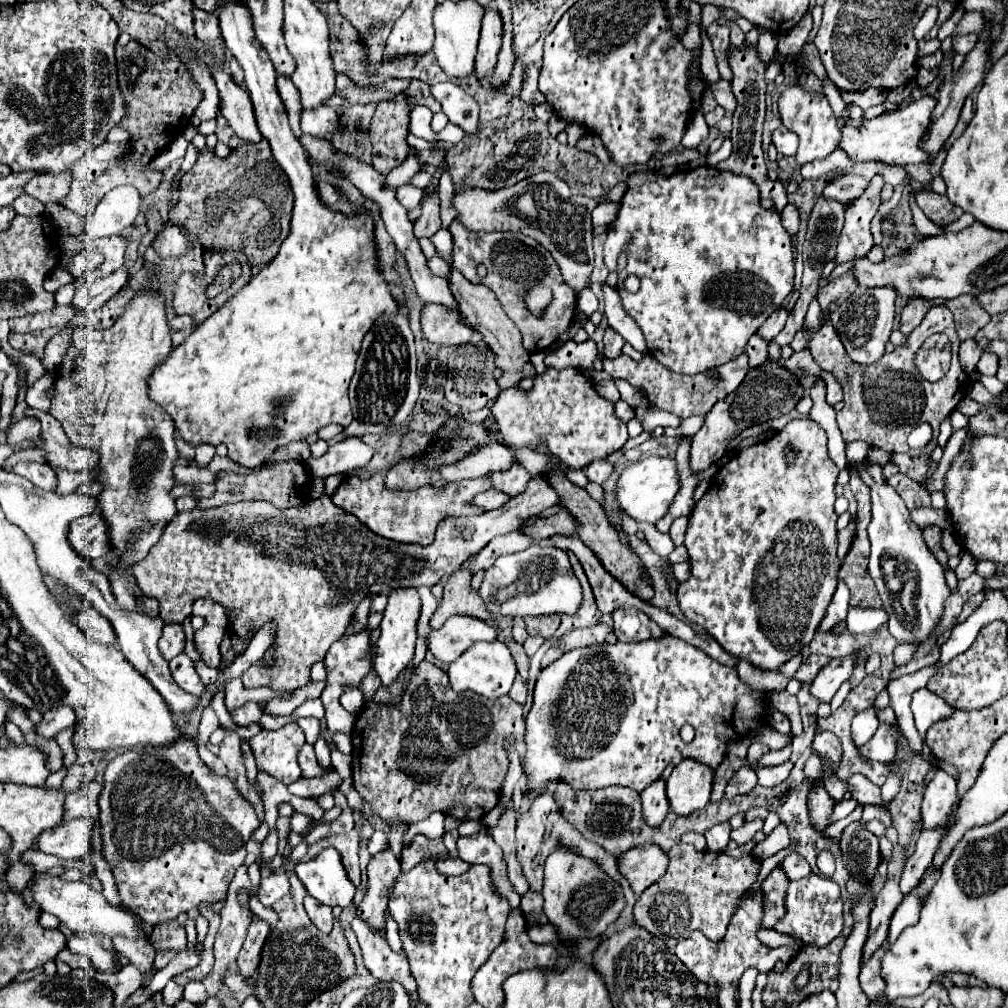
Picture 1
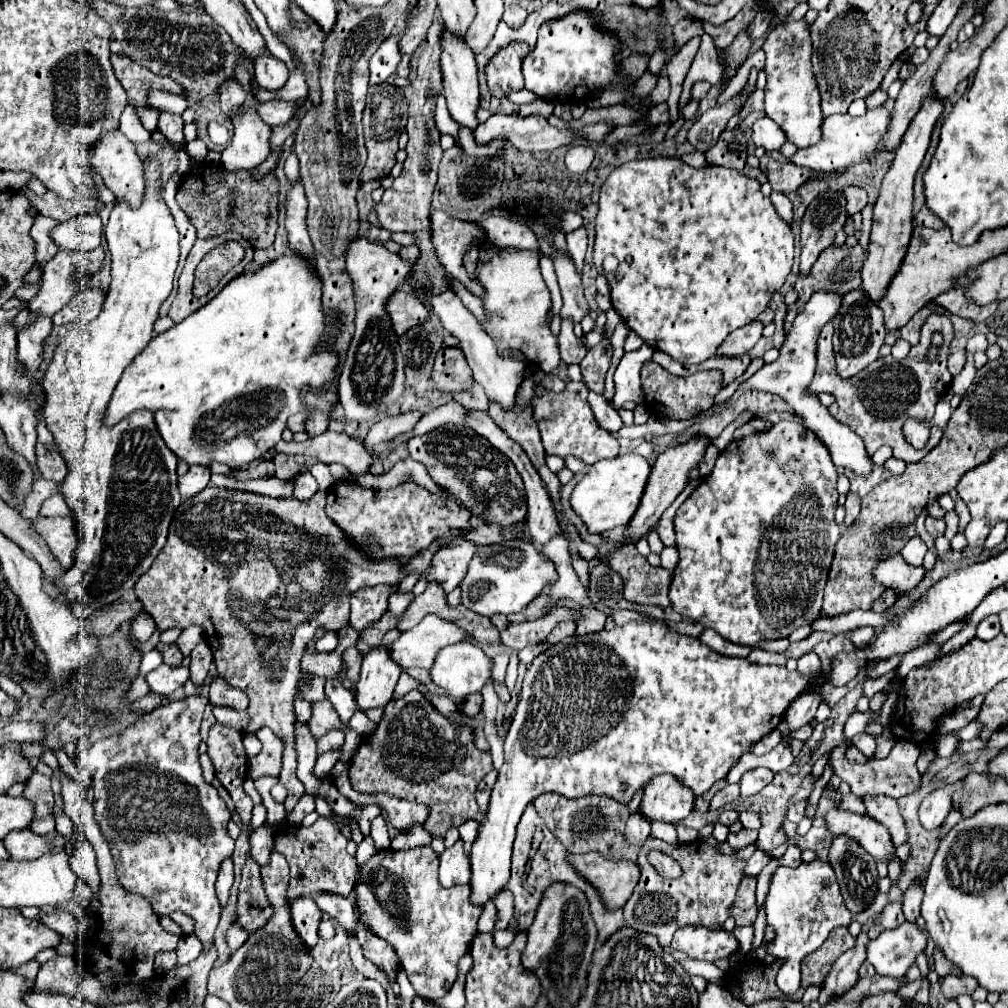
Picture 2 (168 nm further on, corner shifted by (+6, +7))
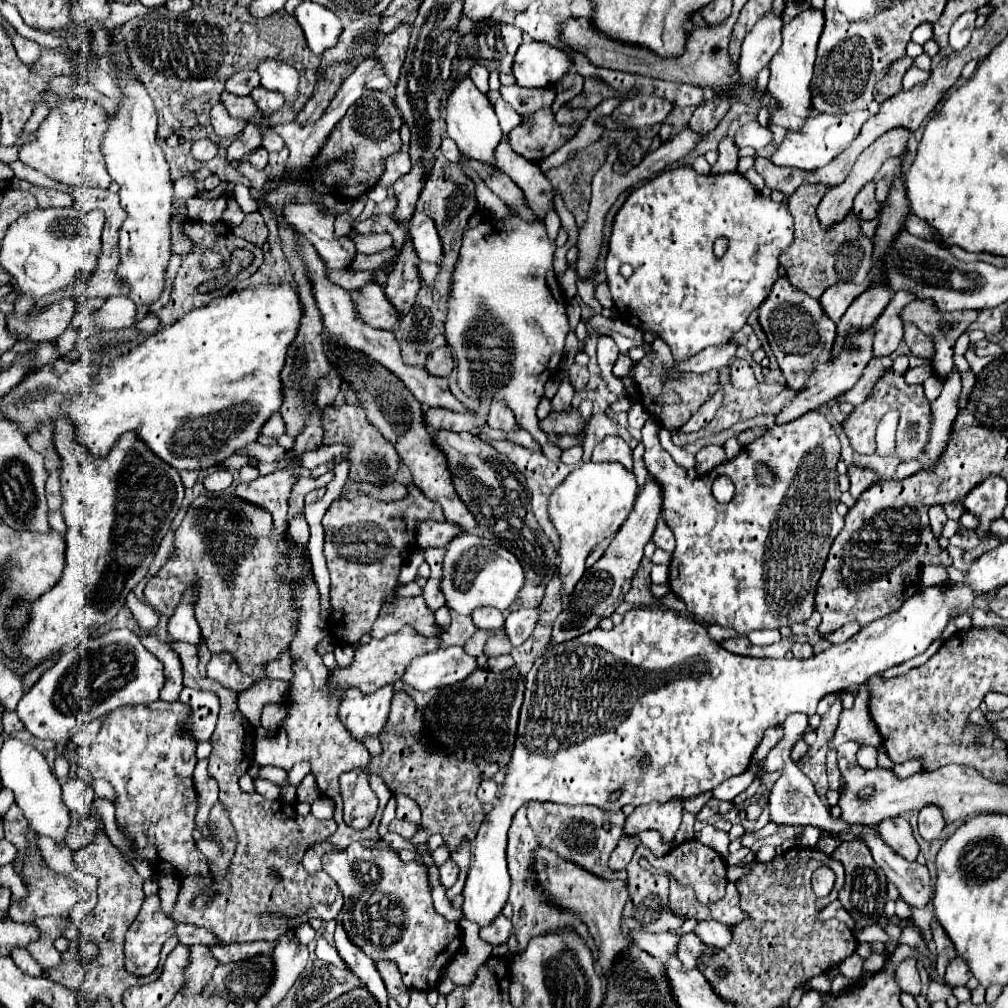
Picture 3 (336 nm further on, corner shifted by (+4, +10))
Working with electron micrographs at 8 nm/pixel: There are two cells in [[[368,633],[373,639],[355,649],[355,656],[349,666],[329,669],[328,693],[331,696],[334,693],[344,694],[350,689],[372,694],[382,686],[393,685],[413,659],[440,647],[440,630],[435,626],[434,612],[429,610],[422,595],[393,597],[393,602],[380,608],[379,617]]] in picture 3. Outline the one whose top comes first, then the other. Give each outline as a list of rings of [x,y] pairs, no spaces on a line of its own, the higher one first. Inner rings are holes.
[[[423,596],[393,597],[393,602],[383,605],[377,620],[368,632],[373,639],[380,639],[411,625],[417,634],[425,637],[438,637],[439,628],[435,626],[434,612],[429,610]]]
[[[406,625],[394,634],[389,634],[380,639],[372,639],[355,649],[355,656],[349,666],[341,668],[337,666],[329,669],[328,675],[328,693],[331,696],[334,693],[344,694],[350,689],[360,690],[363,694],[372,694],[382,686],[393,685],[395,681],[405,673],[409,663],[422,654],[437,650],[440,647],[440,638],[425,637],[417,634],[417,631],[411,626]]]

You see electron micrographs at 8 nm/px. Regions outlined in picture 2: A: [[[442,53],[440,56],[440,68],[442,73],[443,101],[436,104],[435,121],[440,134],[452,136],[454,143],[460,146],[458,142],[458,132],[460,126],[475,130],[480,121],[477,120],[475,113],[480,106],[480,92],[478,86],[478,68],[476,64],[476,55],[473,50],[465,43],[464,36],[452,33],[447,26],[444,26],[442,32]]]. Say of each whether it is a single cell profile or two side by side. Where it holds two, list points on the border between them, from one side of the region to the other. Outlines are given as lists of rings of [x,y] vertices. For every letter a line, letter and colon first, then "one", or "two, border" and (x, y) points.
A: two, border (445, 102), (449, 114), (460, 125)

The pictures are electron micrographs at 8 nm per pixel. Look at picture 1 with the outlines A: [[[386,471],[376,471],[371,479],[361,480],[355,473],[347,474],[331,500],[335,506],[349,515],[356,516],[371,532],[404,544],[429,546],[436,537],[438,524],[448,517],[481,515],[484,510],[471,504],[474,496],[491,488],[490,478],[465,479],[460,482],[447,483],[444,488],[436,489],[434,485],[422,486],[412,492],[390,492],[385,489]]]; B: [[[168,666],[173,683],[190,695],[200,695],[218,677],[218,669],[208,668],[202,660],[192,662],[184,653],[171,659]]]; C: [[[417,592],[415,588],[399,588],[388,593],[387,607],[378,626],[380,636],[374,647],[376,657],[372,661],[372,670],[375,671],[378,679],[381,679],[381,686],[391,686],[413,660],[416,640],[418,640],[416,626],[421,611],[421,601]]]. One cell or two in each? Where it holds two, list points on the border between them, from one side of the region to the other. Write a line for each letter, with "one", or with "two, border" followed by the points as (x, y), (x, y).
A: one
B: two, border (194, 662), (195, 671), (205, 688)
C: one

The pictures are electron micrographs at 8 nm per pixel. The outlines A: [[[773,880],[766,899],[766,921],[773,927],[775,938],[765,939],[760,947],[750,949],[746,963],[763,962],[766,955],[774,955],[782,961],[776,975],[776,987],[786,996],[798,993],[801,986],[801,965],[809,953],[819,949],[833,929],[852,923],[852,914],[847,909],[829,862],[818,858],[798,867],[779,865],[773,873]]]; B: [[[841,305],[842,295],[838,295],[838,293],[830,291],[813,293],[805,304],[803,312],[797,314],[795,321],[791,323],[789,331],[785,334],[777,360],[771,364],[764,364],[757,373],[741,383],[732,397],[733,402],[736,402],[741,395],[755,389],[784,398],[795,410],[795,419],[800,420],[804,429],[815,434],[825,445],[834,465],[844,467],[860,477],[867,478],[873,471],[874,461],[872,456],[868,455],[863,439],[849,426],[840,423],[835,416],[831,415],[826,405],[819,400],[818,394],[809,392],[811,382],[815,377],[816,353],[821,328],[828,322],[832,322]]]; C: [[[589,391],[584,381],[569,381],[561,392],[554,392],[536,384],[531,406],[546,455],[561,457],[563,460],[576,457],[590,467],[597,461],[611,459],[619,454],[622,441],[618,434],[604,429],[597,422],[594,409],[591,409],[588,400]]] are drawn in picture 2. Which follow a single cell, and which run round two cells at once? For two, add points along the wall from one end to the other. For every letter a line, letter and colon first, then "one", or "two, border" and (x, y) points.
A: one
B: one
C: one

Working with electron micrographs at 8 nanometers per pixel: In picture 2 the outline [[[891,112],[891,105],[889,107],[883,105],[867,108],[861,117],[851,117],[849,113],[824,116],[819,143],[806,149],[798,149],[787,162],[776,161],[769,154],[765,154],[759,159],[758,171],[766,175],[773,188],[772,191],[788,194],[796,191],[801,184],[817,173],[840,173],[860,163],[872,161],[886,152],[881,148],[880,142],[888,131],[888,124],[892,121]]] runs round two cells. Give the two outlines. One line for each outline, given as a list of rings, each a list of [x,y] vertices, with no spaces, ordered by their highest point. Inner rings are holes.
[[[883,105],[877,108],[867,108],[866,113],[861,115],[861,117],[851,117],[849,113],[824,116],[823,126],[821,127],[822,136],[819,143],[806,149],[798,149],[790,162],[794,165],[814,170],[816,173],[824,172],[830,174],[844,172],[844,170],[860,163],[872,161],[886,152],[885,149],[881,148],[880,142],[888,131],[888,124],[892,121],[891,112],[891,105],[889,107],[888,105]]]
[[[769,154],[763,155],[759,161],[758,171],[766,175],[775,192],[788,194],[796,191],[807,179],[817,174],[814,170],[792,164],[790,160],[776,161]]]

